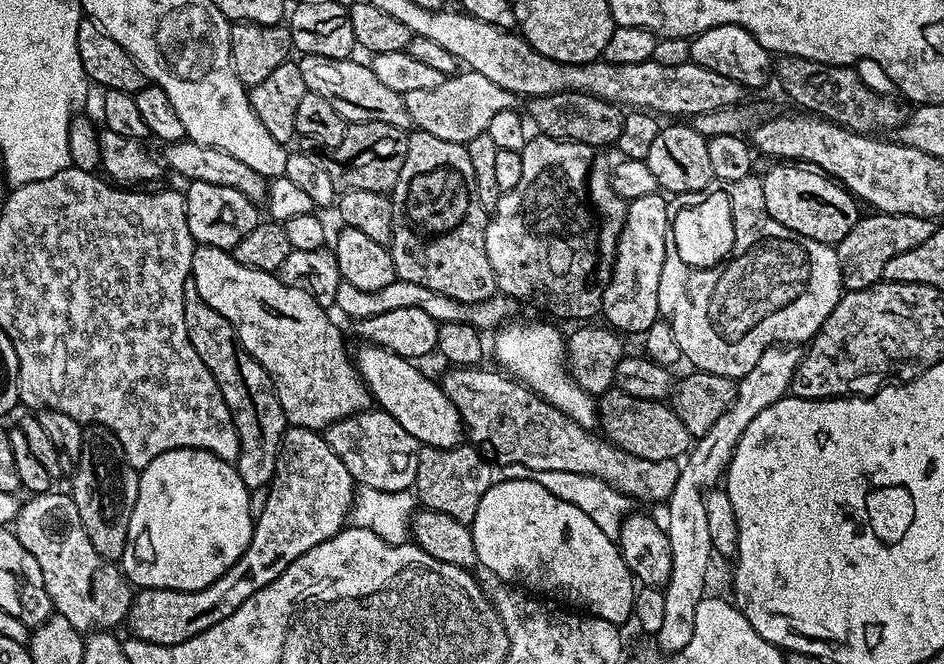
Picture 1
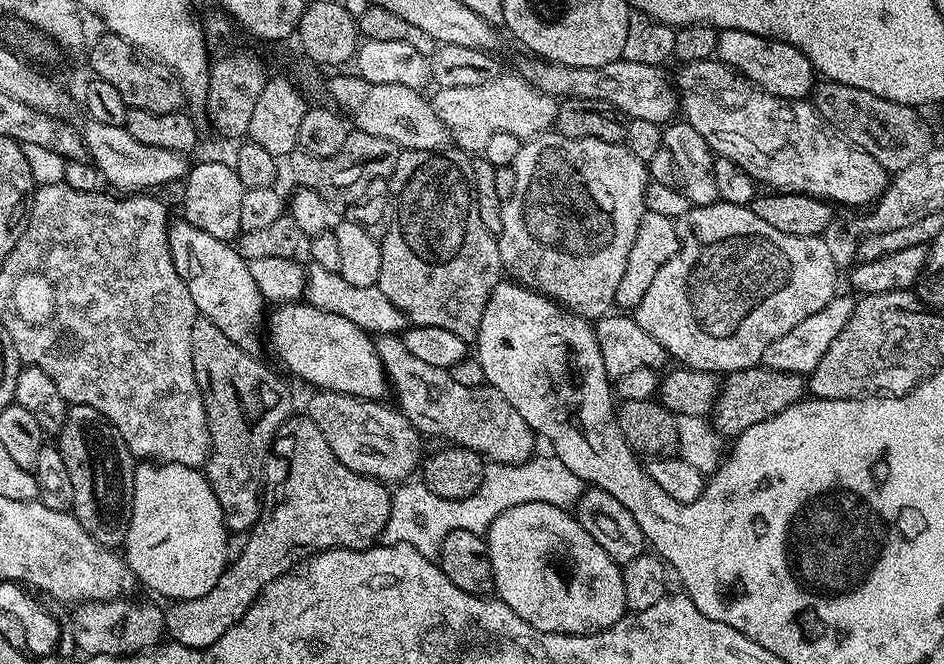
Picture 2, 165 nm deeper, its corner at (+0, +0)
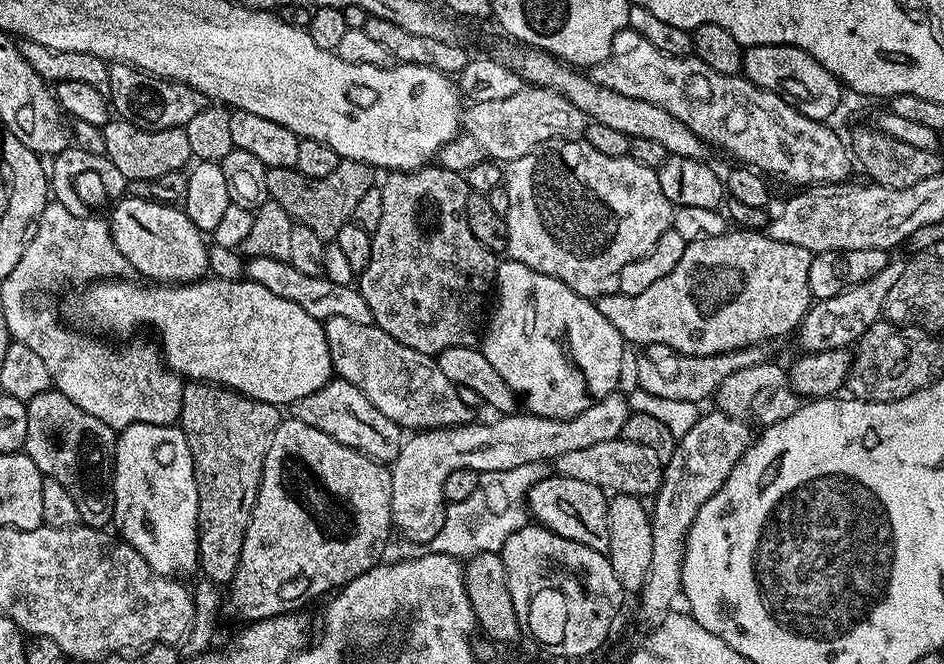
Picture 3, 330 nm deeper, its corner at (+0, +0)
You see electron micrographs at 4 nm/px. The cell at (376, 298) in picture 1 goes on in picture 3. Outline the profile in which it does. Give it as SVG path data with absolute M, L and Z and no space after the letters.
M257 256L247 261L246 276L247 279L258 282L258 286L266 286L270 294L278 294L278 298L290 298L290 302L302 306L306 314L310 314L321 322L330 318L350 318L350 322L372 323L370 306L366 306L366 298L362 298L359 287L352 284L330 282L323 274L318 276L302 274L302 270L298 270L287 260L258 258Z

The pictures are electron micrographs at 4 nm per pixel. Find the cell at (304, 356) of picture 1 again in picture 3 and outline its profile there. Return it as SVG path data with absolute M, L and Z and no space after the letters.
M125 195L111 212L112 240L118 250L122 250L122 256L133 273L141 272L152 279L149 281L167 282L169 285L192 284L205 279L209 271L209 245L194 222L190 222L183 207Z

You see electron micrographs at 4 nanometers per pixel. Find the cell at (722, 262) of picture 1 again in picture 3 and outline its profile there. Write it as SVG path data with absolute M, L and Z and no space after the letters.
M729 230L718 234L718 238L706 238L705 240L689 242L682 254L682 259L678 261L678 266L674 266L674 270L670 270L670 274L666 274L666 278L658 278L658 282L654 282L654 286L642 290L642 294L637 296L621 296L619 294L601 296L595 301L595 306L602 314L602 318L606 318L606 322L610 322L610 326L614 326L614 330L618 330L618 334L622 334L622 338L629 345L661 344L691 356L709 356L710 354L733 352L735 348L760 346L765 343L763 340L772 340L775 336L786 335L787 332L795 333L800 327L802 318L808 313L808 309L812 307L814 303L810 294L810 262L812 257L813 253L808 252L802 246L794 246L790 242L778 242L760 230Z

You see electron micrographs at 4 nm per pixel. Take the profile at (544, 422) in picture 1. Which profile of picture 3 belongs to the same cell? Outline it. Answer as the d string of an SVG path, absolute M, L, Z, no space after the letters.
M330 318L323 321L328 353L335 375L350 382L404 430L456 428L473 419L474 410L458 398L456 385L438 370L436 357L418 354L410 346L402 346L386 330L375 324L350 322L350 318Z

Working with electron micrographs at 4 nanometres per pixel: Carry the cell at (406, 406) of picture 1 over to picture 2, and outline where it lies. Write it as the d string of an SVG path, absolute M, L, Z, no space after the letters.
M307 302L281 303L272 317L266 320L266 332L268 328L268 340L272 343L272 352L280 359L280 364L285 368L283 371L289 377L297 376L305 380L316 390L326 392L344 392L347 396L357 396L367 400L383 401L384 391L389 391L390 385L384 374L384 367L376 353L373 337L364 332L354 322L349 322L339 314L330 314L326 310L318 310Z

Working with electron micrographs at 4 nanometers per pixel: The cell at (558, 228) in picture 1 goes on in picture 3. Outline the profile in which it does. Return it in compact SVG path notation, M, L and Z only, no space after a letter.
M583 138L549 140L530 150L530 154L522 154L522 158L507 165L502 187L510 198L506 217L507 255L522 262L522 266L530 266L530 270L538 270L538 274L558 278L558 282L570 286L579 296L617 295L622 270L630 262L638 262L638 258L650 254L654 242L672 226L674 205L662 194L655 168L642 166L631 155L602 154L602 150L594 150Z

